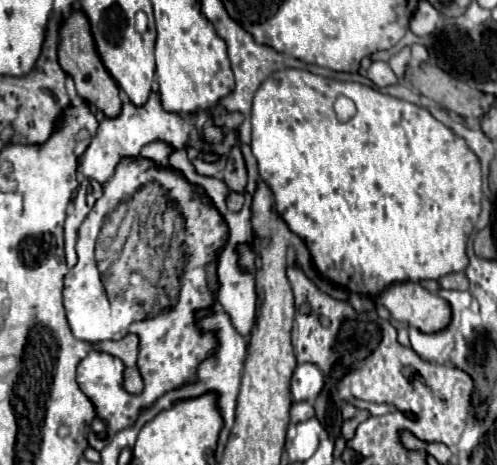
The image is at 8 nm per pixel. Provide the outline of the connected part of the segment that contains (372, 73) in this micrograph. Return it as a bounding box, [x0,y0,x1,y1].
[367,62,393,88]

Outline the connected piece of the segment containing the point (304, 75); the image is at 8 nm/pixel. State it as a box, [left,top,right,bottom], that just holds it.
[251,68,481,298]

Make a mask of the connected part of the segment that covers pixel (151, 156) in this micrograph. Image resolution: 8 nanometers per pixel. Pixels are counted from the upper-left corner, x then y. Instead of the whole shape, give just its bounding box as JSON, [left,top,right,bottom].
[141,142,171,164]

